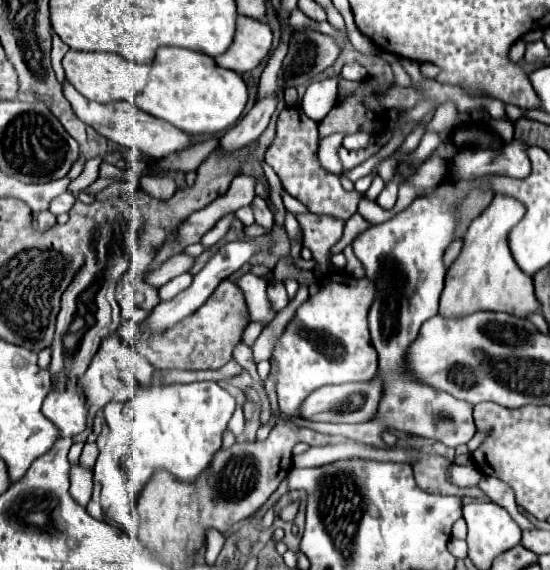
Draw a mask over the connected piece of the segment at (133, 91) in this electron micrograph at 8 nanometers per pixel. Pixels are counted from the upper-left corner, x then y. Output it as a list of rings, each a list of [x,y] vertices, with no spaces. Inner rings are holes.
[[[68,50],[62,58],[62,68],[66,72],[66,80],[88,100],[96,102],[114,102],[126,100],[134,102],[134,96],[146,86],[148,82],[148,66],[130,62],[118,54],[106,52],[88,52],[88,50]]]

